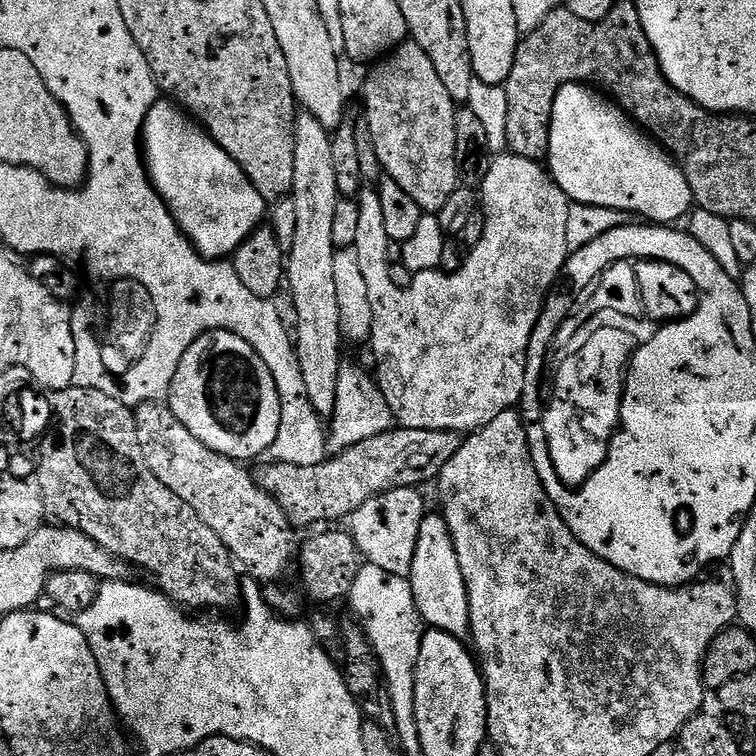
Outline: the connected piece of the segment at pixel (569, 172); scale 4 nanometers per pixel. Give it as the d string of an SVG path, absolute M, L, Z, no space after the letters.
M567 84L558 90L558 94L552 103L552 121L550 122L550 134L548 135L548 154L546 157L546 167L552 174L552 179L561 190L568 195L569 201L577 204L589 204L590 206L606 206L614 210L622 210L636 218L643 218L645 221L654 224L675 225L677 222L683 221L685 217L692 212L694 201L692 199L692 191L690 190L690 182L686 182L686 178L682 174L682 170L677 166L676 161L671 159L667 152L640 127L639 124L627 112L621 110L607 96L599 91L593 90L587 84Z

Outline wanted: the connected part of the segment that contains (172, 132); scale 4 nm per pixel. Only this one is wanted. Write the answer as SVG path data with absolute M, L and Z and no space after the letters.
M167 98L157 99L149 109L142 127L142 155L148 170L148 177L156 188L156 193L167 202L176 224L183 230L184 236L208 260L224 260L242 246L251 232L261 227L266 216L266 202L258 190L246 178L242 166L218 146L211 136L183 108Z

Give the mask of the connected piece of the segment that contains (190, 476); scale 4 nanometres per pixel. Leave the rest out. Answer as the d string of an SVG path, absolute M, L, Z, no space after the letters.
M149 402L137 404L134 411L138 446L142 446L142 458L146 458L146 466L150 466L154 478L158 478L166 490L174 490L174 494L178 494L178 498L182 498L182 502L186 502L186 506L222 538L233 561L247 575L261 582L283 581L280 579L297 559L298 539L297 529L289 522L282 506L260 488L255 477L244 470L243 463L198 442L198 438L178 422L171 407Z

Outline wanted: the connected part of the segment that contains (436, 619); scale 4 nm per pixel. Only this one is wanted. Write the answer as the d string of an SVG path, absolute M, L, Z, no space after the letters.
M425 515L418 530L417 549L412 564L412 593L421 621L429 629L457 636L467 641L470 636L470 606L466 594L466 582L462 578L462 566L458 566L458 554L450 530L443 515Z

